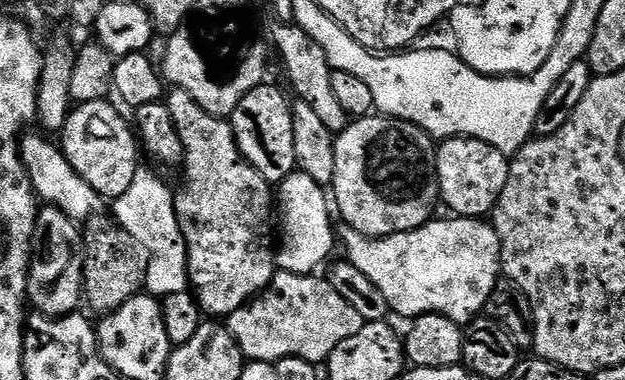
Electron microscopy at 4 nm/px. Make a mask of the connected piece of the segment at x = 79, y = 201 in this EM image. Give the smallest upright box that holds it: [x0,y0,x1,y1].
[18,134,104,222]

